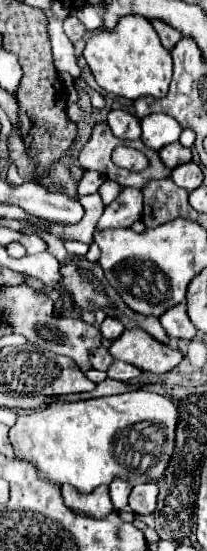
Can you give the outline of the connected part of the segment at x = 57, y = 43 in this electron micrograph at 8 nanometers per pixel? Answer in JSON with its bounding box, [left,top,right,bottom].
[49,26,81,80]

